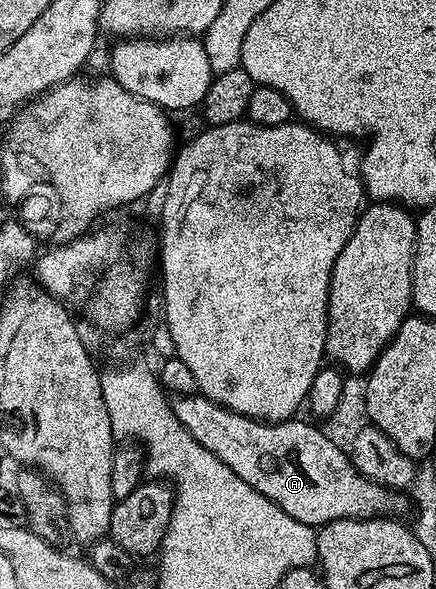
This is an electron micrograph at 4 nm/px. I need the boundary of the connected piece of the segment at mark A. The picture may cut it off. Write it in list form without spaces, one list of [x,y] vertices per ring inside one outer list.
[[[201,394],[179,396],[172,404],[180,424],[204,450],[216,454],[232,474],[244,478],[264,498],[276,502],[296,522],[311,526],[337,520],[386,518],[408,508],[401,491],[370,480],[356,470],[347,449],[327,438],[309,419],[263,422],[236,414]]]

